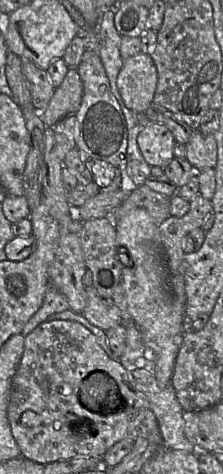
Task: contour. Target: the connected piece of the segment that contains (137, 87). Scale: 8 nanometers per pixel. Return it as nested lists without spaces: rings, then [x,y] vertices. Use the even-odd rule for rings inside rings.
[[[139,53],[123,62],[117,86],[125,105],[136,113],[145,113],[152,105],[158,83],[157,69],[151,56]]]

